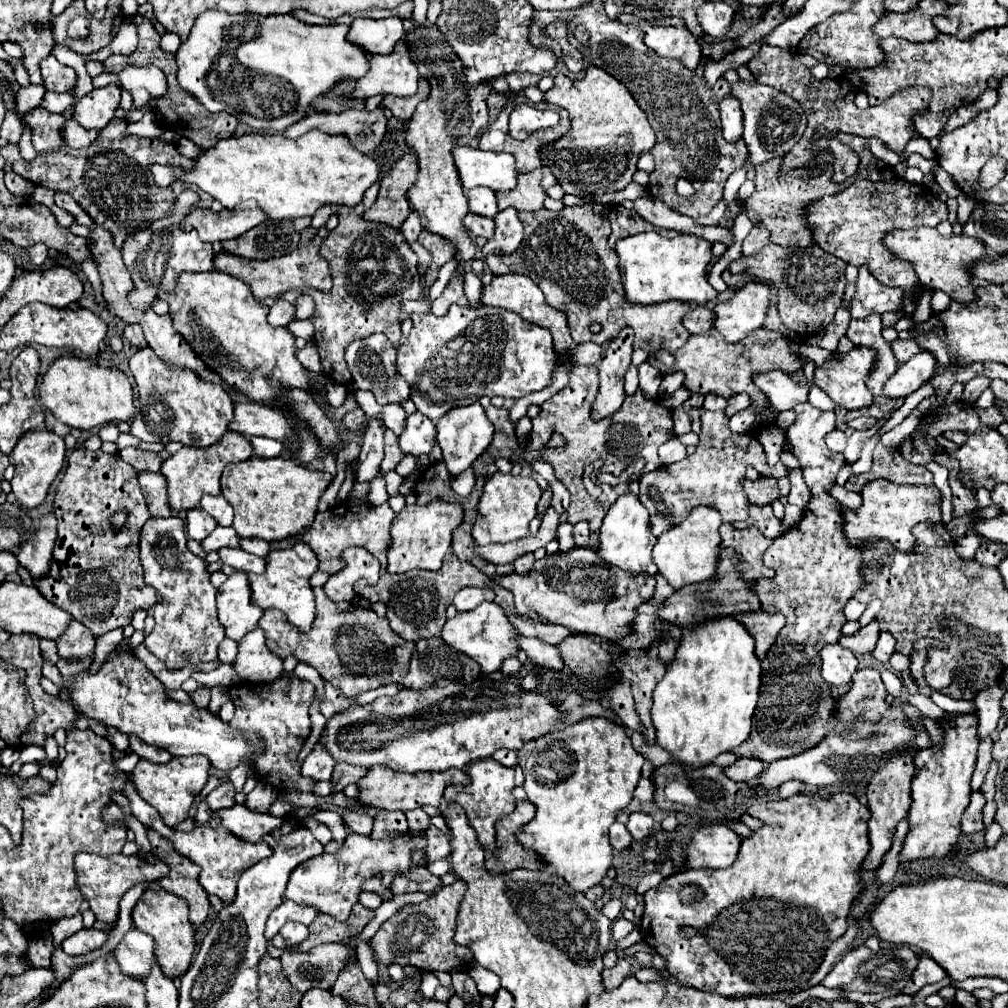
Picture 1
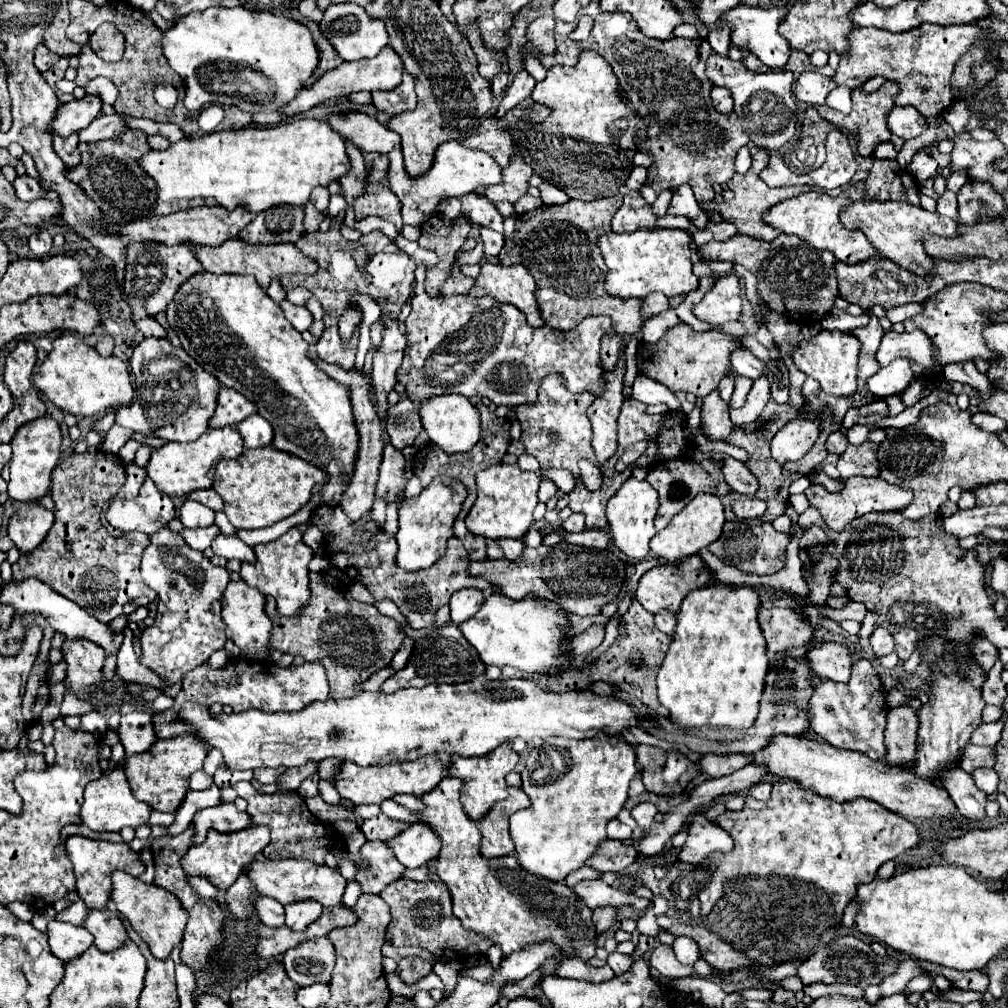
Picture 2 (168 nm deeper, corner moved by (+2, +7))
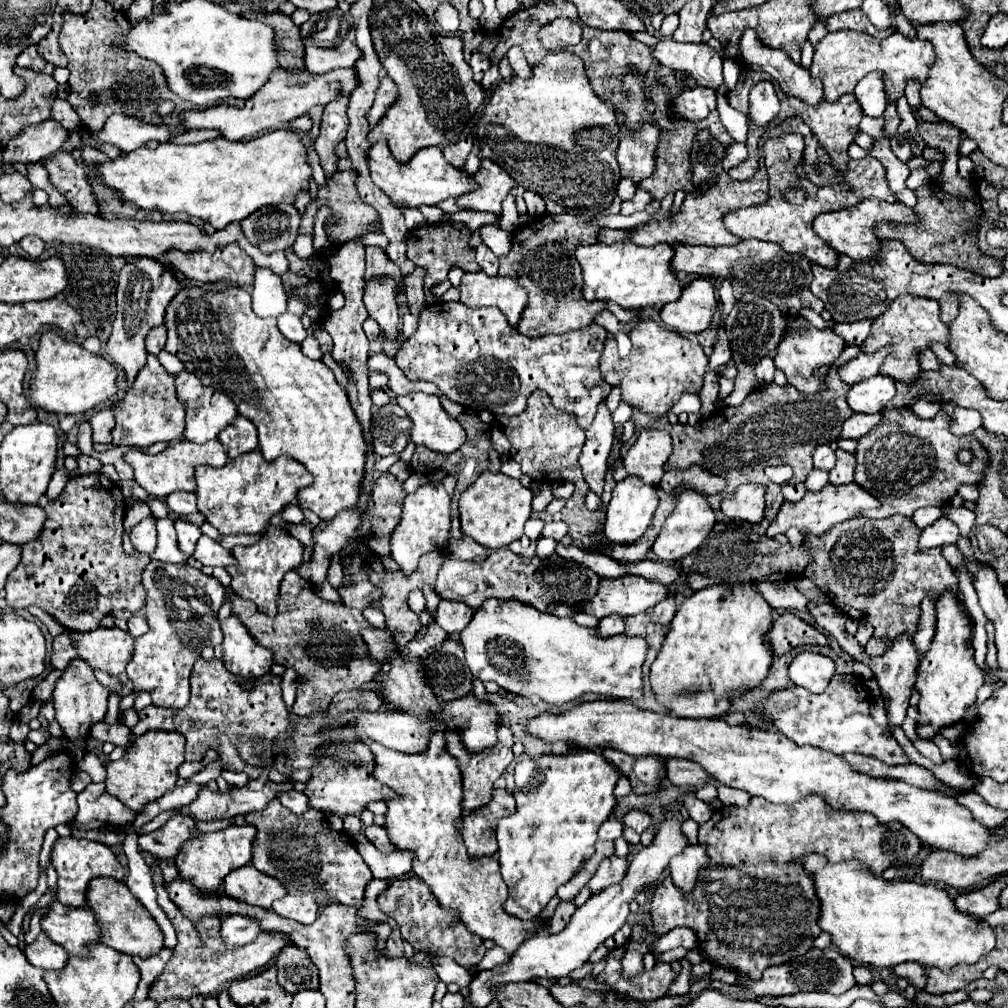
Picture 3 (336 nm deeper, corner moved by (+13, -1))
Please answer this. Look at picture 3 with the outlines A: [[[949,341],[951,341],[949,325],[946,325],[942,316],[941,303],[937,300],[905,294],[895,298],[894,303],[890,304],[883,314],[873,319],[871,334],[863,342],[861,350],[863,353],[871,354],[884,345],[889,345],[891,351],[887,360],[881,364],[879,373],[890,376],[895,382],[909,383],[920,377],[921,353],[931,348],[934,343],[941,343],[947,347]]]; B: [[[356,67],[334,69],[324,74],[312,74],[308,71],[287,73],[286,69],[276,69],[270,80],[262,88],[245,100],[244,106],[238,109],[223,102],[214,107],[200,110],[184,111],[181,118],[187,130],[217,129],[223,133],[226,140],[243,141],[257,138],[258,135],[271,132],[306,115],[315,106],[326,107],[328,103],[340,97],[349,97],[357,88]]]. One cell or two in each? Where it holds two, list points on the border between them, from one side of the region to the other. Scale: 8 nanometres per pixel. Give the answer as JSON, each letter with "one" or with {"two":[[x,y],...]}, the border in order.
{"A":"one","B":"one"}

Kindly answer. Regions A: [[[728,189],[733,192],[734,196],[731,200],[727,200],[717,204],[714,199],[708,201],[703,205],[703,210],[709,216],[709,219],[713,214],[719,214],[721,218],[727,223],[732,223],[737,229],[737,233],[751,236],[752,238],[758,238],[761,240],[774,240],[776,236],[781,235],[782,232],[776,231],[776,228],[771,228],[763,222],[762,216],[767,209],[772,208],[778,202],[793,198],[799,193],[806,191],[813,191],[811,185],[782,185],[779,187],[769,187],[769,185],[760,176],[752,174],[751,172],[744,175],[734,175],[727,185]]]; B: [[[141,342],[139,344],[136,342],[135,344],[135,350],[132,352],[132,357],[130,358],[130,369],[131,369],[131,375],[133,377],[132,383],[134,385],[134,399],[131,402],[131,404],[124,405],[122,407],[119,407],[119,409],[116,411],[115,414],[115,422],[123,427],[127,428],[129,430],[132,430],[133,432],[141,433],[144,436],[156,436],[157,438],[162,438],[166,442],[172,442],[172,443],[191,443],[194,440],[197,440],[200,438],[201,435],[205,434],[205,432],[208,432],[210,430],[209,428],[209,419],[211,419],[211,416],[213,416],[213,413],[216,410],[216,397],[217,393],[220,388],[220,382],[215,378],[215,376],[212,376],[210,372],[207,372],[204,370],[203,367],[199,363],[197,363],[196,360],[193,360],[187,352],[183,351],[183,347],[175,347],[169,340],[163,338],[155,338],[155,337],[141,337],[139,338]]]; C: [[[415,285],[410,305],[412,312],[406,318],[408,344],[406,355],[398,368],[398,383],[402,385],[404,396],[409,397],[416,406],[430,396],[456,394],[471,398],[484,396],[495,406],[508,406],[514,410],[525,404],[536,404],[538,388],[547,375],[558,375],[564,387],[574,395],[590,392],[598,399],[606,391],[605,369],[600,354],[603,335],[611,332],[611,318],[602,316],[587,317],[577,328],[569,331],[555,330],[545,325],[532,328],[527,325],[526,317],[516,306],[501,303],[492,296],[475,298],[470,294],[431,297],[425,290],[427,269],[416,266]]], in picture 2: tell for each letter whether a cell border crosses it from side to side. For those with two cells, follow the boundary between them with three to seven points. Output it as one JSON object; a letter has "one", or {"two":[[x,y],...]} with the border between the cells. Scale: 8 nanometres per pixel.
{"A":"one","B":"one","C":"one"}

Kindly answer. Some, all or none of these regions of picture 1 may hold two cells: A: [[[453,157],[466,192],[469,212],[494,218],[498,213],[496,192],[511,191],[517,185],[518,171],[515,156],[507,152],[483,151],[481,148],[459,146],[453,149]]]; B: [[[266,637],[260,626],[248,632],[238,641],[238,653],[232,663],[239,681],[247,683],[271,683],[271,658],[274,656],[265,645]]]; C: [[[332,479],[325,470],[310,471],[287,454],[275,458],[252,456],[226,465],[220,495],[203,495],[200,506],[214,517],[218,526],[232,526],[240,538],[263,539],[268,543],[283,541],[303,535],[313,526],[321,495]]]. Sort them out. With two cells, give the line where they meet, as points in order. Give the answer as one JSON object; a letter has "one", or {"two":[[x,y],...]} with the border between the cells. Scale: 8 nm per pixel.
{"A":{"two":[[465,191],[475,186],[483,185],[489,186],[495,192]]},"B":"one","C":{"two":[[220,495],[232,508],[232,525]]}}

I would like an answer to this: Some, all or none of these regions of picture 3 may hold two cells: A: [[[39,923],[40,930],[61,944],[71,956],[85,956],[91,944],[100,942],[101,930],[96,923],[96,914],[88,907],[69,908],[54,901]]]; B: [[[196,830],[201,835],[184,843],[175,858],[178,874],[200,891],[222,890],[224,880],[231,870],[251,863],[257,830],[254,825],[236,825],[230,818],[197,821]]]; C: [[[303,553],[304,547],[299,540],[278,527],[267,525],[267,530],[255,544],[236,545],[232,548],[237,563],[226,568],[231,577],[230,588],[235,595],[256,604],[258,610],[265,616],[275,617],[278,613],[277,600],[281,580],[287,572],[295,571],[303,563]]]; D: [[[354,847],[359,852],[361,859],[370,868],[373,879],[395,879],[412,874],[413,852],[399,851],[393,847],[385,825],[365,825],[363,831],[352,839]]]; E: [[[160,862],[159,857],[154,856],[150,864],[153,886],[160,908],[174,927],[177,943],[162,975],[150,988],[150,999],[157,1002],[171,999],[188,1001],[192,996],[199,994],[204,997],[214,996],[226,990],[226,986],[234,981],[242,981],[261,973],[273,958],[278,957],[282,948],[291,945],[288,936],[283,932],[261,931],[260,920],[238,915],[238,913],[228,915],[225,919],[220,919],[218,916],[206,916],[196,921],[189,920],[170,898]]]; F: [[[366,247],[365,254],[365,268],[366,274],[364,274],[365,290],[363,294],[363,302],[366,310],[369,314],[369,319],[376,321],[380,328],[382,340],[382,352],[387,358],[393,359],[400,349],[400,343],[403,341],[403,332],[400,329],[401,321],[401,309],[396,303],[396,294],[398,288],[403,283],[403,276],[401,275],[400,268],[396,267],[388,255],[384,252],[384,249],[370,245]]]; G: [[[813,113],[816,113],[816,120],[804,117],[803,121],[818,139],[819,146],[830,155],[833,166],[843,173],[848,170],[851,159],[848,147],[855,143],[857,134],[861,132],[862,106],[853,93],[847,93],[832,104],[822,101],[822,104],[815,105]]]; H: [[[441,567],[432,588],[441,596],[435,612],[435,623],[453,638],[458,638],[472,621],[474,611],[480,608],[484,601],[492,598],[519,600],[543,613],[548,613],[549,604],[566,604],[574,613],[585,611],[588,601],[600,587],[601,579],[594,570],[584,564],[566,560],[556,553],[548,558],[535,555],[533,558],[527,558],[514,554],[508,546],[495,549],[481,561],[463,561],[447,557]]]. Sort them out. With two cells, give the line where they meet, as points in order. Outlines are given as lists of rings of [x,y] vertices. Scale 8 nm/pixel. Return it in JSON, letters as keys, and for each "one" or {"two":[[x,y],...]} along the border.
{"A":"one","B":{"two":[[233,823],[224,829],[203,832],[201,834]]},"C":"one","D":{"two":[[363,831],[365,837],[381,851],[389,852],[395,849]]},"E":{"two":[[222,919],[220,934],[224,943],[230,948],[251,942],[261,931]]},"F":{"two":[[365,283],[372,279],[390,278],[397,288]]},"G":"one","H":{"two":[[441,599],[457,600],[475,610]]}}

